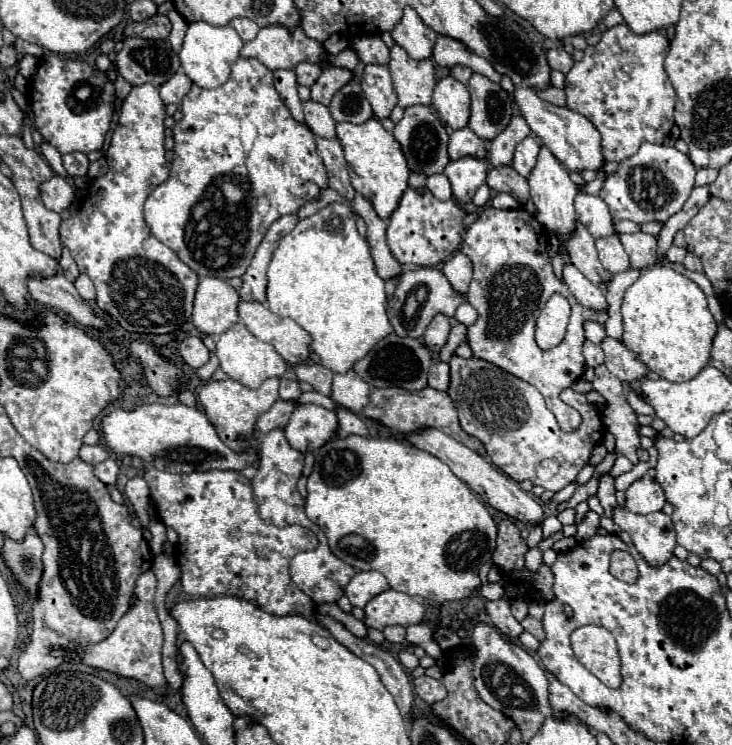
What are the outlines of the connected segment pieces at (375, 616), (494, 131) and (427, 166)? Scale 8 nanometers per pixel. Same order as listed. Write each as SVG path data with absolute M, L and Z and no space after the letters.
M392 588L372 598L366 604L364 612L366 612L366 626L376 630L382 630L392 624L410 626L418 624L424 618L424 606L420 602Z
M472 74L468 92L472 96L472 114L468 128L482 140L492 140L498 136L512 120L512 100L500 88L500 84L490 82L482 74Z
M410 106L404 110L404 118L394 126L394 138L402 146L408 168L426 176L444 172L448 158L448 130L430 106Z

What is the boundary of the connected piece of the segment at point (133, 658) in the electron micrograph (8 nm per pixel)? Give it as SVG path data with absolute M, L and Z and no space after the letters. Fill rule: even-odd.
M148 570L136 580L136 586L134 586L136 600L128 608L128 612L122 616L122 620L118 622L114 632L106 640L98 642L94 646L88 646L84 658L72 654L72 660L74 662L82 660L88 666L110 670L110 672L126 676L126 678L136 678L136 680L144 682L146 686L154 688L156 692L164 692L166 678L162 674L162 656L160 656L160 650L162 650L162 626L160 626L158 616L156 616L154 592L156 592L156 576L154 576L152 570Z

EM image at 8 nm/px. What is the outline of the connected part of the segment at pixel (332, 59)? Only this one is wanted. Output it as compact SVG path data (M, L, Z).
M346 48L346 50L342 50L340 54L336 54L336 56L326 56L326 60L330 62L330 64L334 64L334 66L340 66L340 68L348 68L348 70L354 70L356 66L358 66L358 56L356 56L356 52L354 52L354 48Z

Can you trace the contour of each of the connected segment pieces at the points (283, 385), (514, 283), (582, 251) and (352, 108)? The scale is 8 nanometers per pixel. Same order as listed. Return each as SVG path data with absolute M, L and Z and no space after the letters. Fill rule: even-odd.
M280 378L280 398L282 400L296 400L300 394L302 390L296 378Z
M486 206L480 218L466 230L460 250L472 260L474 276L466 294L466 300L476 308L478 320L468 326L468 344L476 358L492 362L494 366L514 374L520 380L530 382L540 390L546 400L546 406L554 412L560 428L564 432L574 432L582 422L582 416L572 406L564 404L558 394L572 386L584 372L584 356L582 356L582 342L584 342L584 320L596 320L604 324L608 312L594 312L584 308L570 296L570 290L564 282L560 282L554 272L550 258L546 254L548 246L548 232L538 224L534 216L530 216L524 208L516 210L496 210ZM558 292L562 294L570 306L570 322L566 336L562 342L550 350L536 348L536 320L548 302L548 298Z
M578 222L574 236L564 244L566 252L570 256L570 260L574 262L574 266L590 280L594 282L602 292L606 292L608 282L612 280L612 274L606 272L606 268L602 266L602 262L598 260L598 252L594 248L594 238L590 236L590 232Z
M350 80L346 86L342 86L334 94L328 110L336 122L352 122L352 124L362 124L374 114L358 80Z

